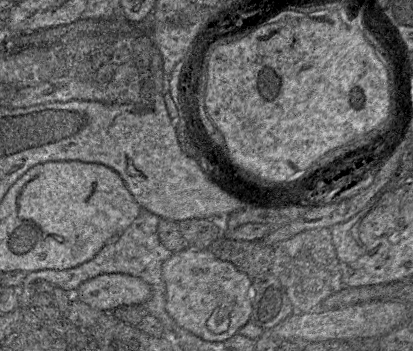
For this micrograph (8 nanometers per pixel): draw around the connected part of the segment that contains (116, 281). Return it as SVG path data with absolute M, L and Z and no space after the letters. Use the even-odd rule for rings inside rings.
M108 273L83 282L72 294L95 310L111 313L120 306L143 305L151 297L152 289L138 277Z

